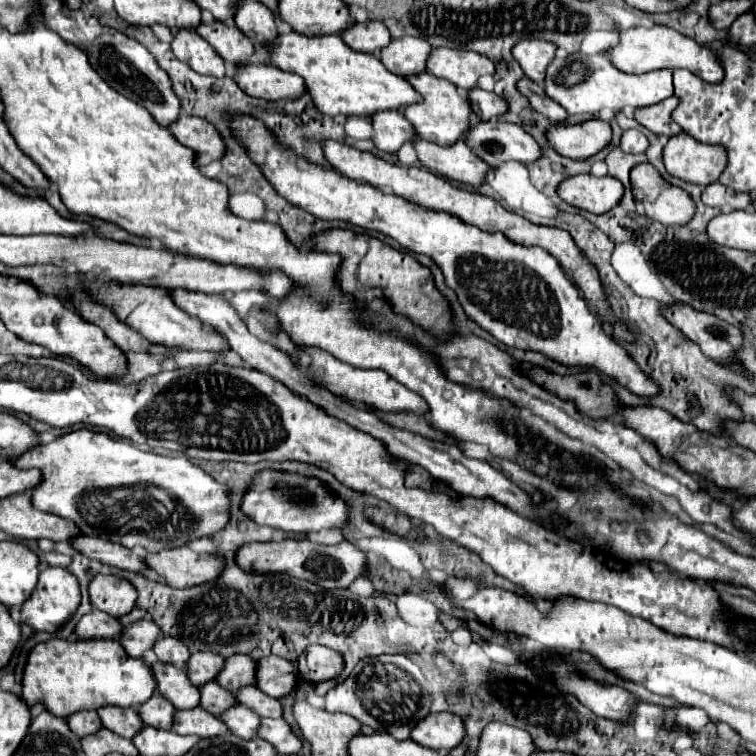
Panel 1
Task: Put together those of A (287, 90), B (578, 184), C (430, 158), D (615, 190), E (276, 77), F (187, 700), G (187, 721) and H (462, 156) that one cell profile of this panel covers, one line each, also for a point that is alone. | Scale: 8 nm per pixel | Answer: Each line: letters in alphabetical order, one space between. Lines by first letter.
A E
B D
C H
F
G

